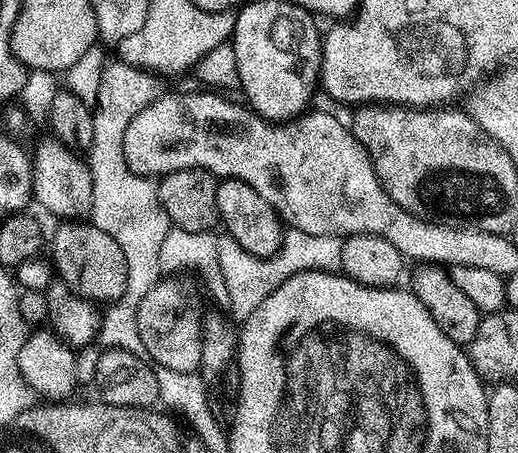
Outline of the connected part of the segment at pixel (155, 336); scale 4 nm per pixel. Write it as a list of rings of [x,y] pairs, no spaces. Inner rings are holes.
[[[168,275],[160,279],[156,285],[150,287],[146,297],[138,306],[138,332],[142,339],[143,347],[149,351],[149,359],[153,366],[161,365],[172,371],[195,373],[200,368],[202,359],[202,343],[204,335],[202,332],[202,312],[200,313],[200,301],[196,298],[196,289],[187,285],[184,281],[176,281],[175,276]]]

